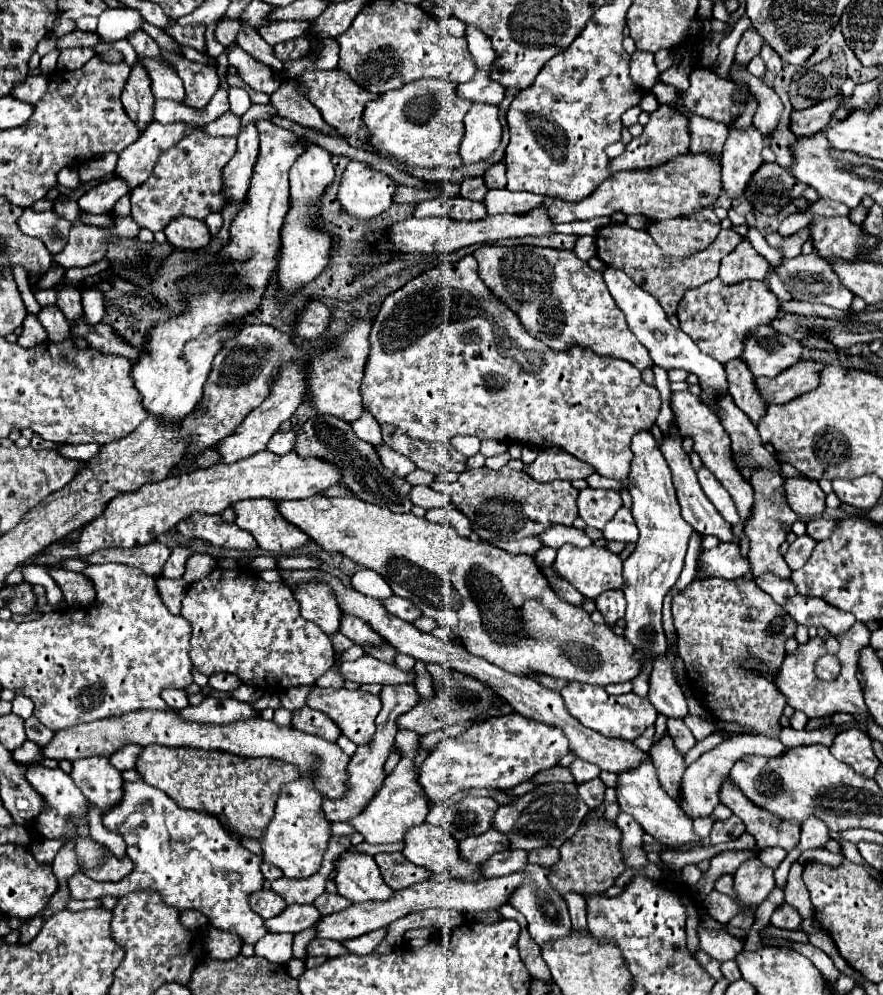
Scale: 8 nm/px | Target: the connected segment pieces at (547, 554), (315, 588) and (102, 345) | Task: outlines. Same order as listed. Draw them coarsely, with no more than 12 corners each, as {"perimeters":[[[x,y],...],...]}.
{"perimeters":[[[541,548],[537,552],[537,564],[551,566],[557,550]],[[325,582],[291,592],[305,620],[325,634],[339,630],[341,610]],[[83,318],[71,326],[101,354],[139,360],[141,350],[119,338],[109,324],[87,326]]]}

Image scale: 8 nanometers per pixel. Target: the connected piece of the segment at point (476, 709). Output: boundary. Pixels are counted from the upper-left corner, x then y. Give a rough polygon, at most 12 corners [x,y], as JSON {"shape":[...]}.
{"shape":[[449,672],[451,688],[397,718],[419,736],[469,722],[501,700],[479,680]]}

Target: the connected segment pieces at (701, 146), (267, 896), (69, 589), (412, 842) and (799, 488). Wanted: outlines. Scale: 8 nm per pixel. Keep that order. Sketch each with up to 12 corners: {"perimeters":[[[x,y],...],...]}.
{"perimeters":[[[689,118],[691,152],[719,152],[729,136],[721,122]],[[273,890],[253,892],[249,904],[261,918],[273,918],[287,908]],[[47,570],[69,606],[85,608],[95,588],[83,574]],[[427,822],[405,832],[403,856],[461,882],[481,880],[457,840]],[[787,478],[785,498],[797,516],[819,516],[825,494],[815,480]]]}

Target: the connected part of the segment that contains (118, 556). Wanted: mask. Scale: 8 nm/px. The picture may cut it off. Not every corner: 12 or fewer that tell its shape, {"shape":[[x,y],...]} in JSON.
{"shape":[[161,542],[137,550],[97,550],[89,564],[129,564],[159,578],[169,558]]}

